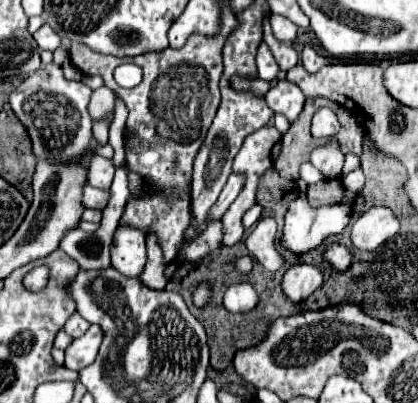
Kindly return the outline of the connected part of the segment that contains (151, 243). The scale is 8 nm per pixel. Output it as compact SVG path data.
M147 235L147 263L141 271L141 283L149 285L149 289L165 289L169 279L165 277L167 263L163 259L163 249L157 241L157 235Z

